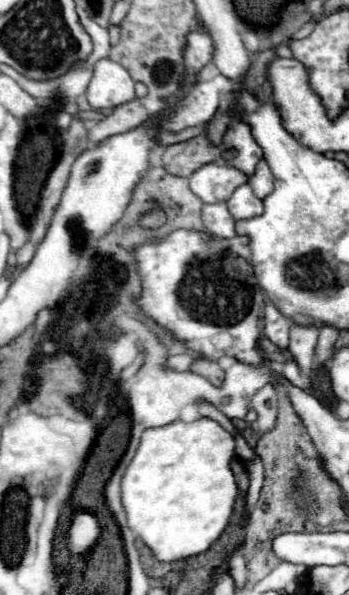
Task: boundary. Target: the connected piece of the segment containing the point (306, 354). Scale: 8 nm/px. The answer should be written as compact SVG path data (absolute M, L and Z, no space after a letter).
M292 324L290 326L290 346L294 360L304 374L312 374L312 358L318 340L318 328L312 324Z

